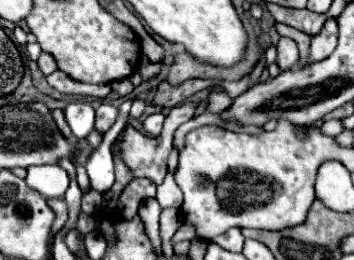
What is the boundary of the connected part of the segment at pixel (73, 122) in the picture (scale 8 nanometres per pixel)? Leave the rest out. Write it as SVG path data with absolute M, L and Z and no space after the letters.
M68 104L62 112L72 134L78 140L84 140L94 130L94 108L90 104Z

